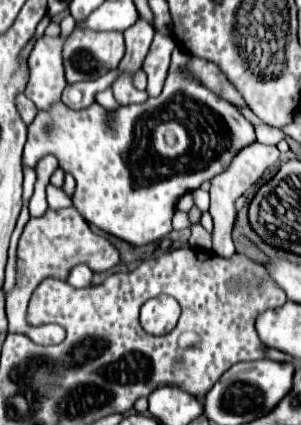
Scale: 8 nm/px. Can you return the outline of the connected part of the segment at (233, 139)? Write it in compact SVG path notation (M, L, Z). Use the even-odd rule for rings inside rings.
M178 45L176 67L180 67L180 73L174 73L174 99L170 93L170 101L126 105L114 111L112 117L108 117L104 107L98 103L82 111L72 111L64 103L56 103L50 111L40 111L28 125L28 141L22 155L22 167L34 169L44 155L56 155L60 167L72 173L76 179L72 203L74 209L78 209L78 213L90 225L96 225L100 231L114 235L134 247L164 239L172 231L172 215L176 211L178 199L198 189L204 181L210 181L222 173L230 165L230 159L234 159L246 145L256 141L254 125L240 113L240 109L218 97L214 91L206 89L206 85L188 73L186 67L190 59L192 55ZM46 125L52 125L48 133Z

